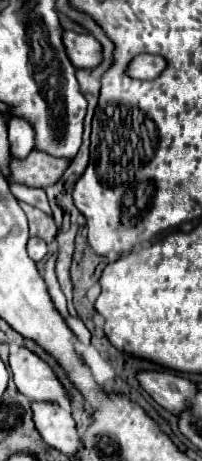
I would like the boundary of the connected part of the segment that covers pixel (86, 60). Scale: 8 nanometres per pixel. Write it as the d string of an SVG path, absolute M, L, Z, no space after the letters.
M63 29L63 45L75 67L95 67L101 61L101 45L91 35L79 35Z

